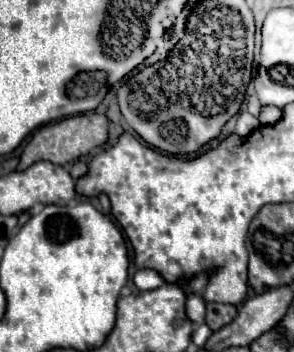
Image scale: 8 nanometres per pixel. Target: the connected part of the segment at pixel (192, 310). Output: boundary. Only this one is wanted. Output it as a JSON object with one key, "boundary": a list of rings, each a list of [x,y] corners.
{"boundary":[[[191,294],[187,298],[187,316],[193,324],[201,324],[205,320],[205,300],[199,294]]]}

